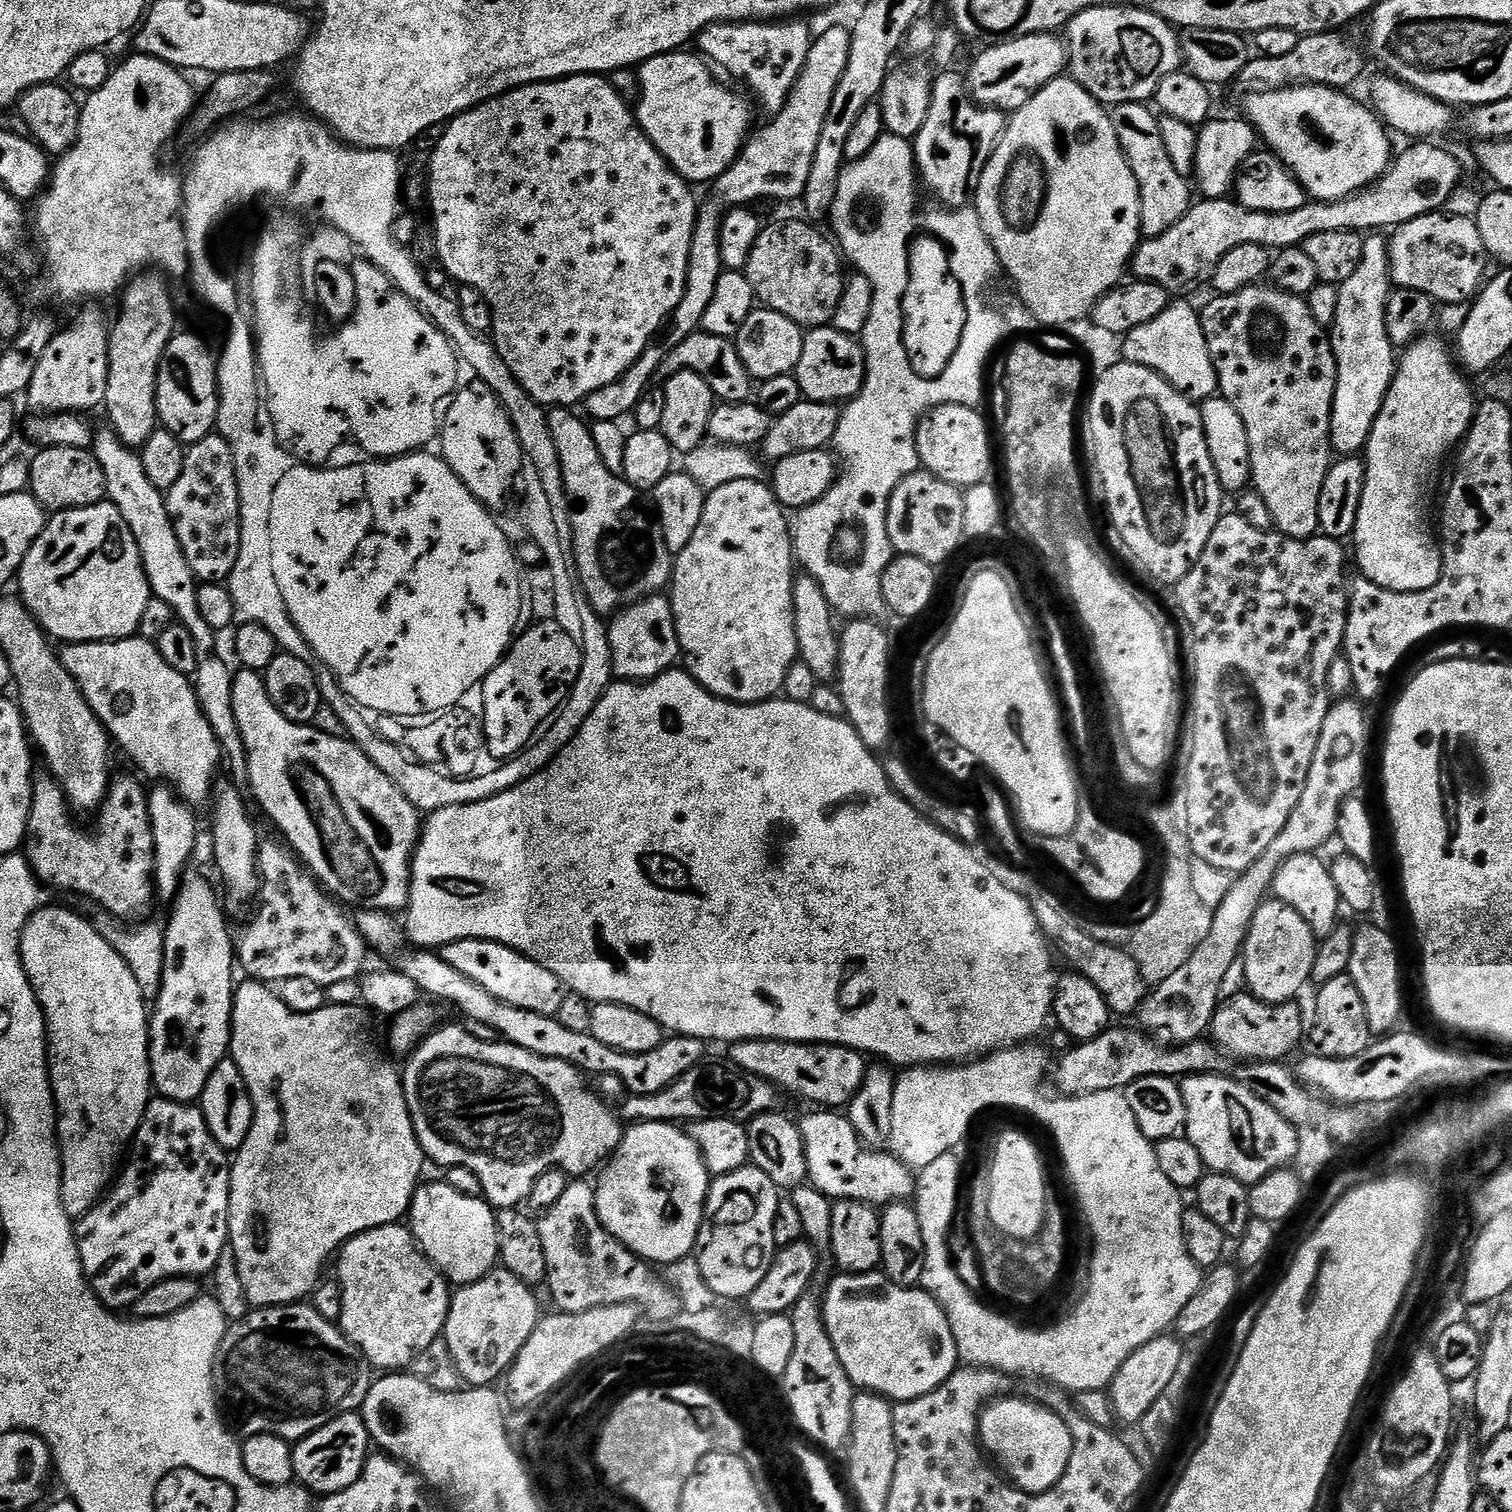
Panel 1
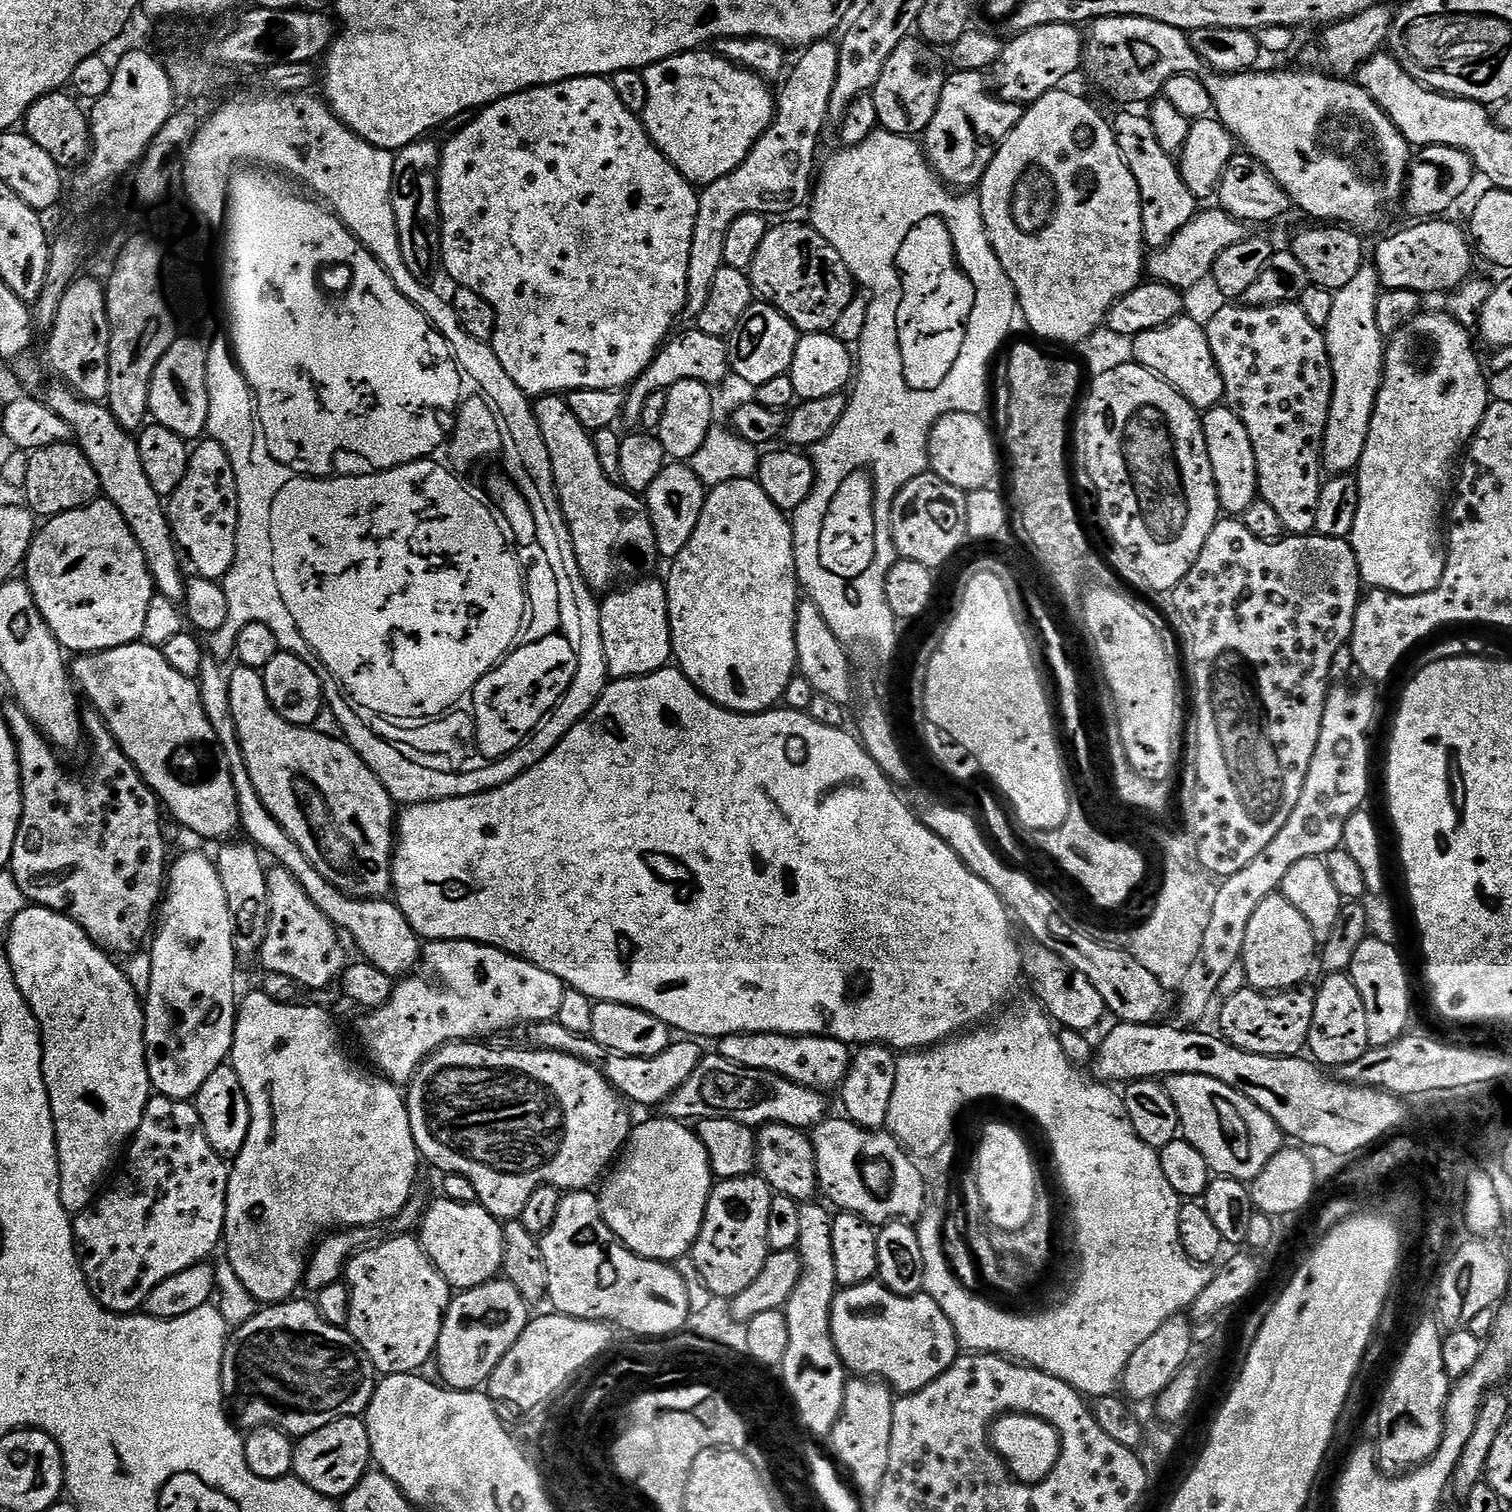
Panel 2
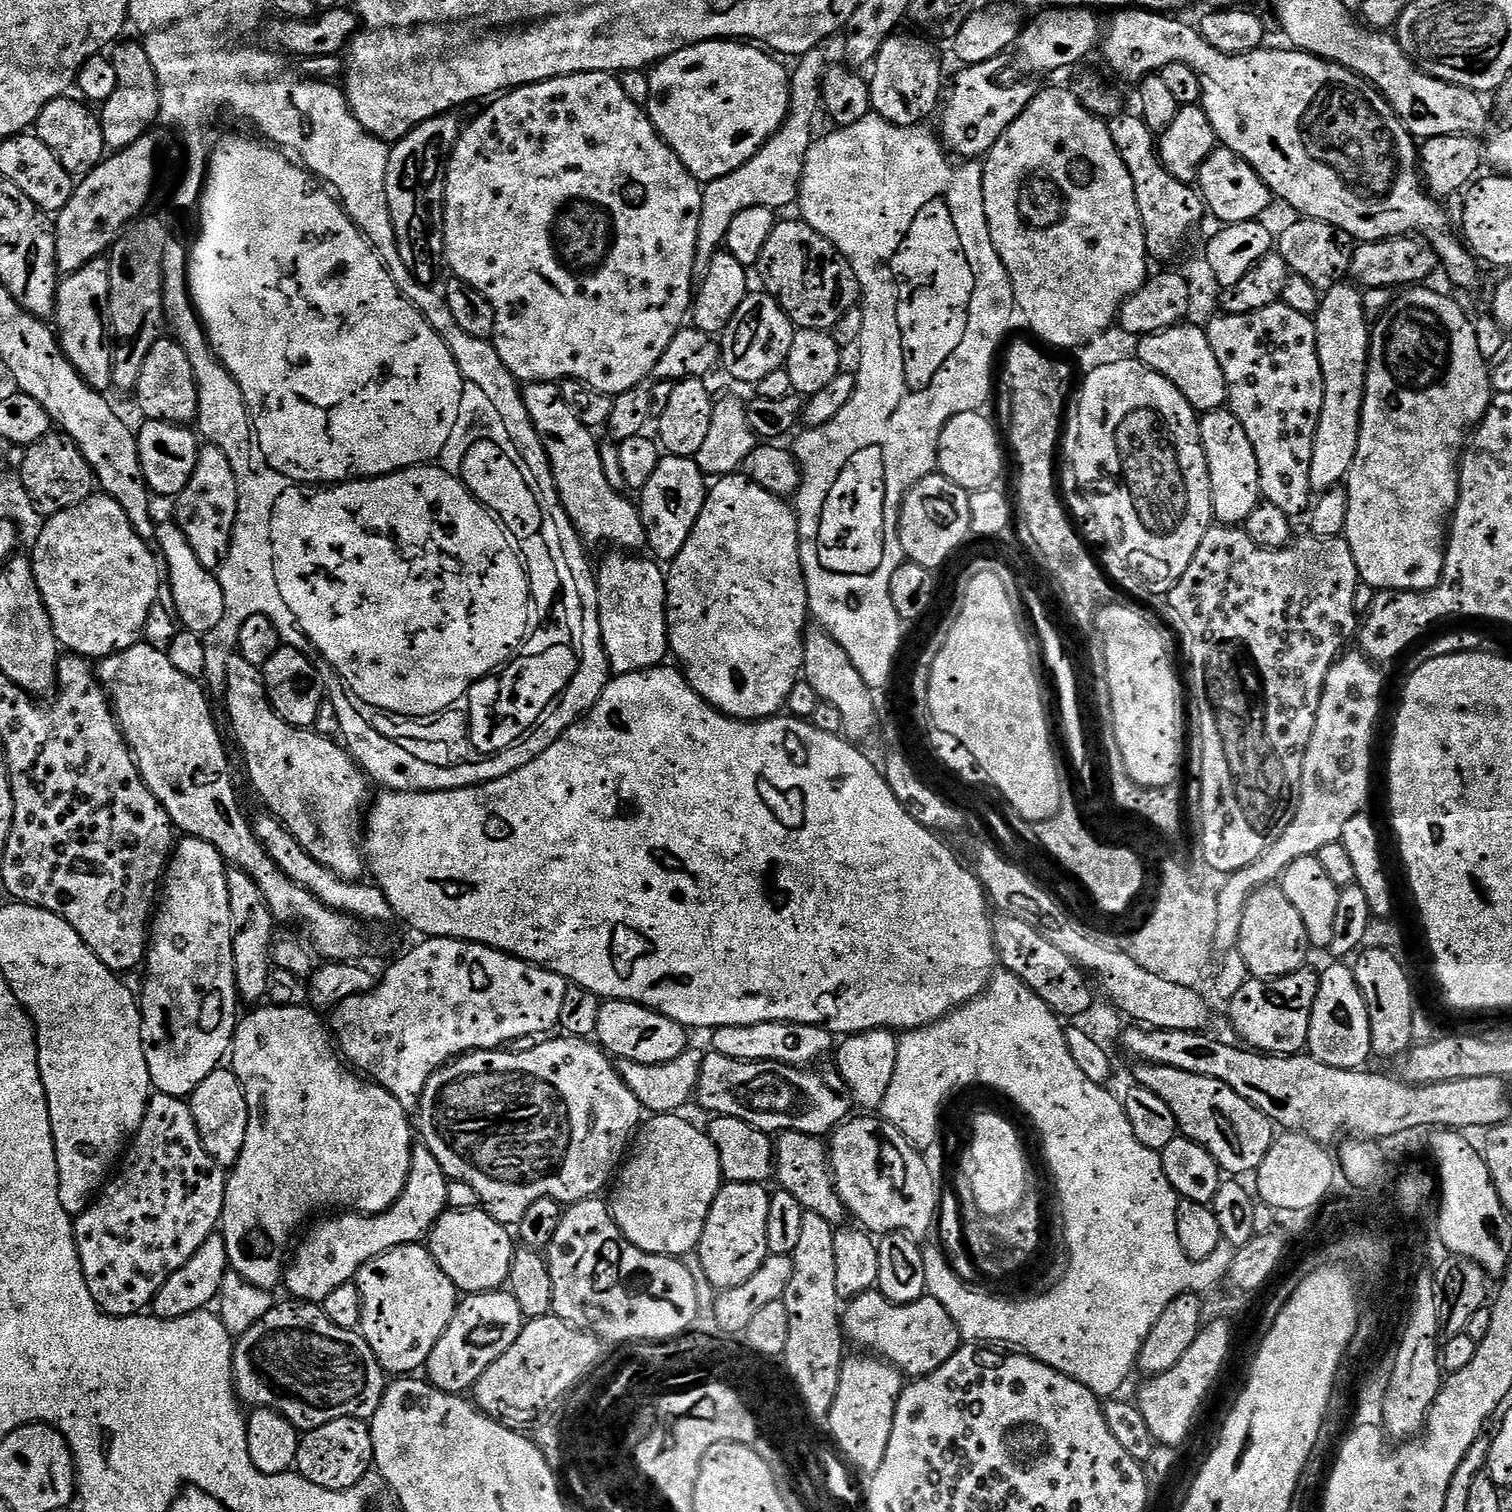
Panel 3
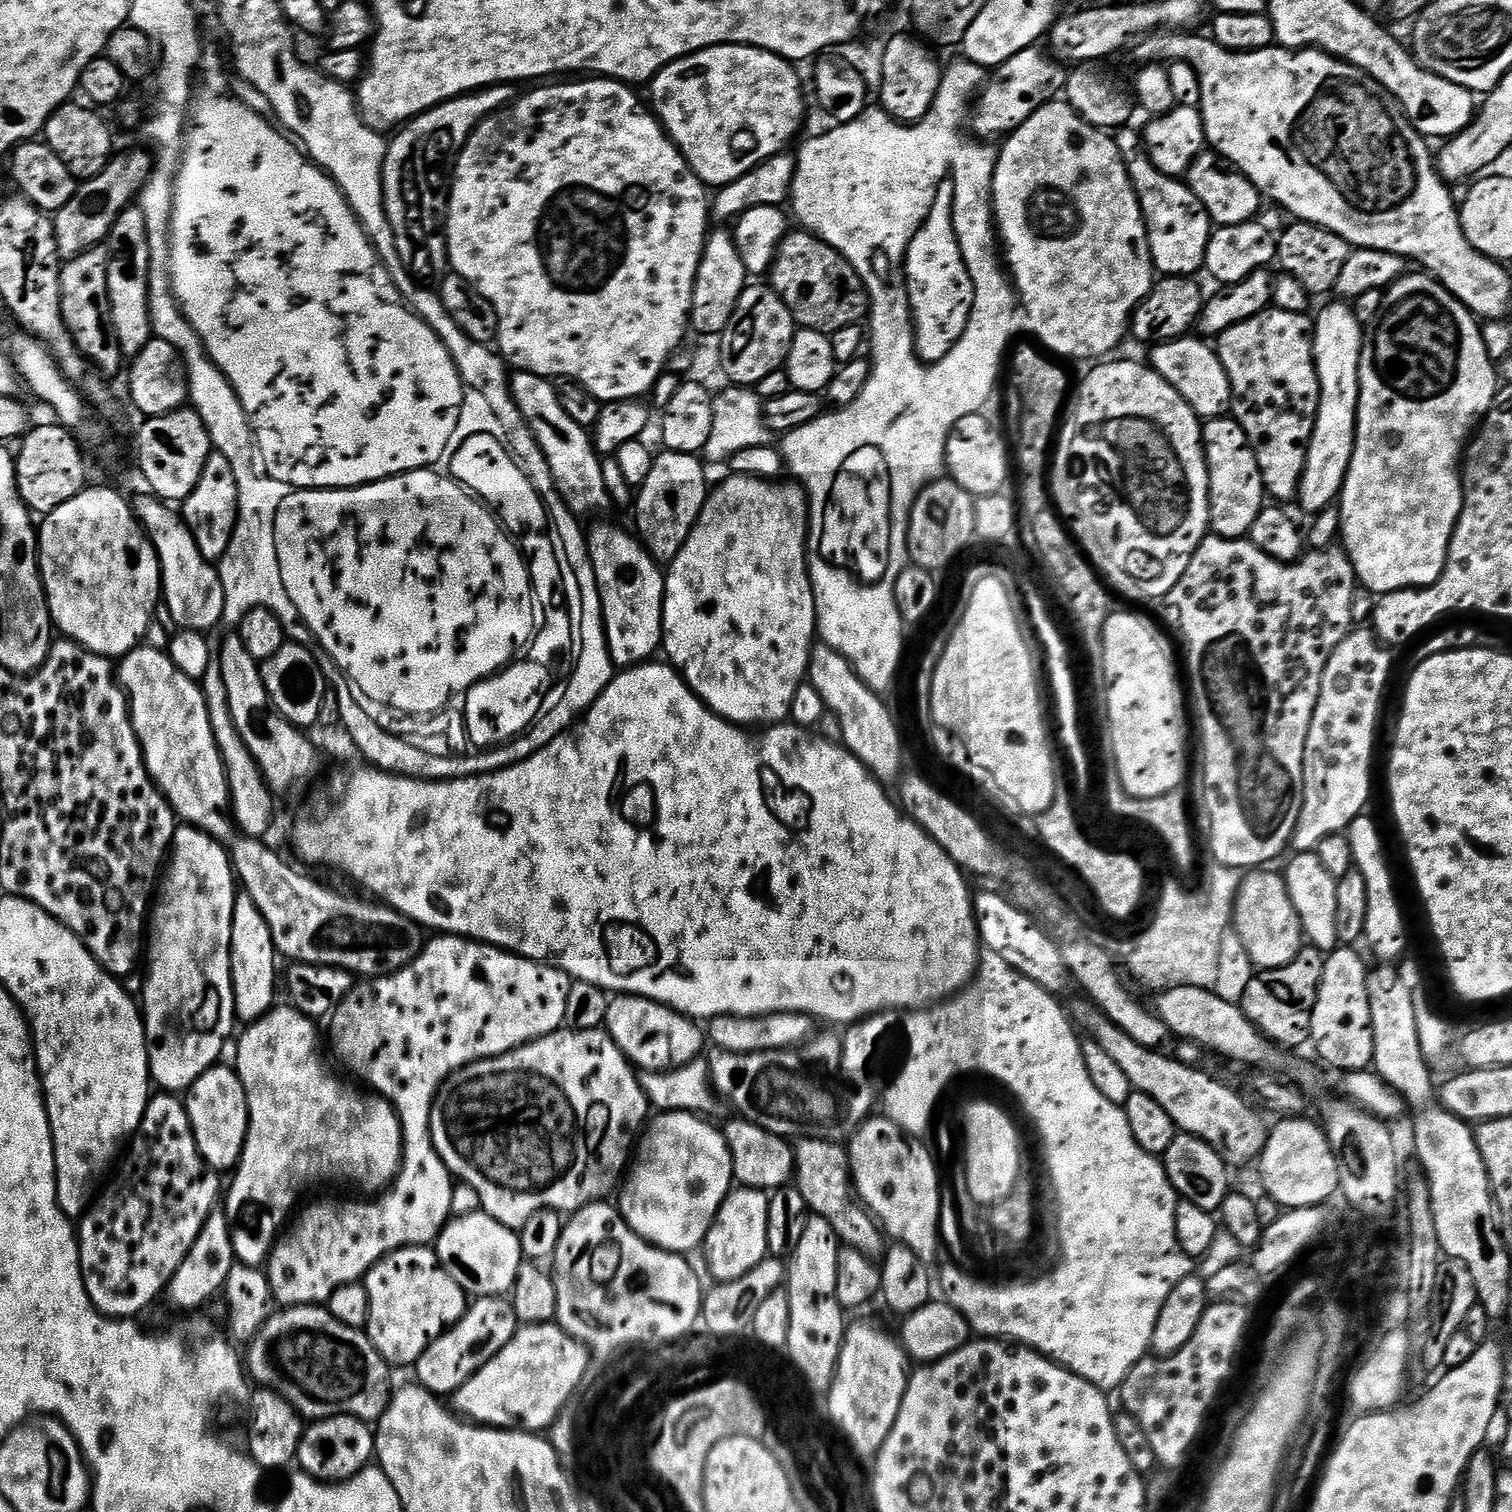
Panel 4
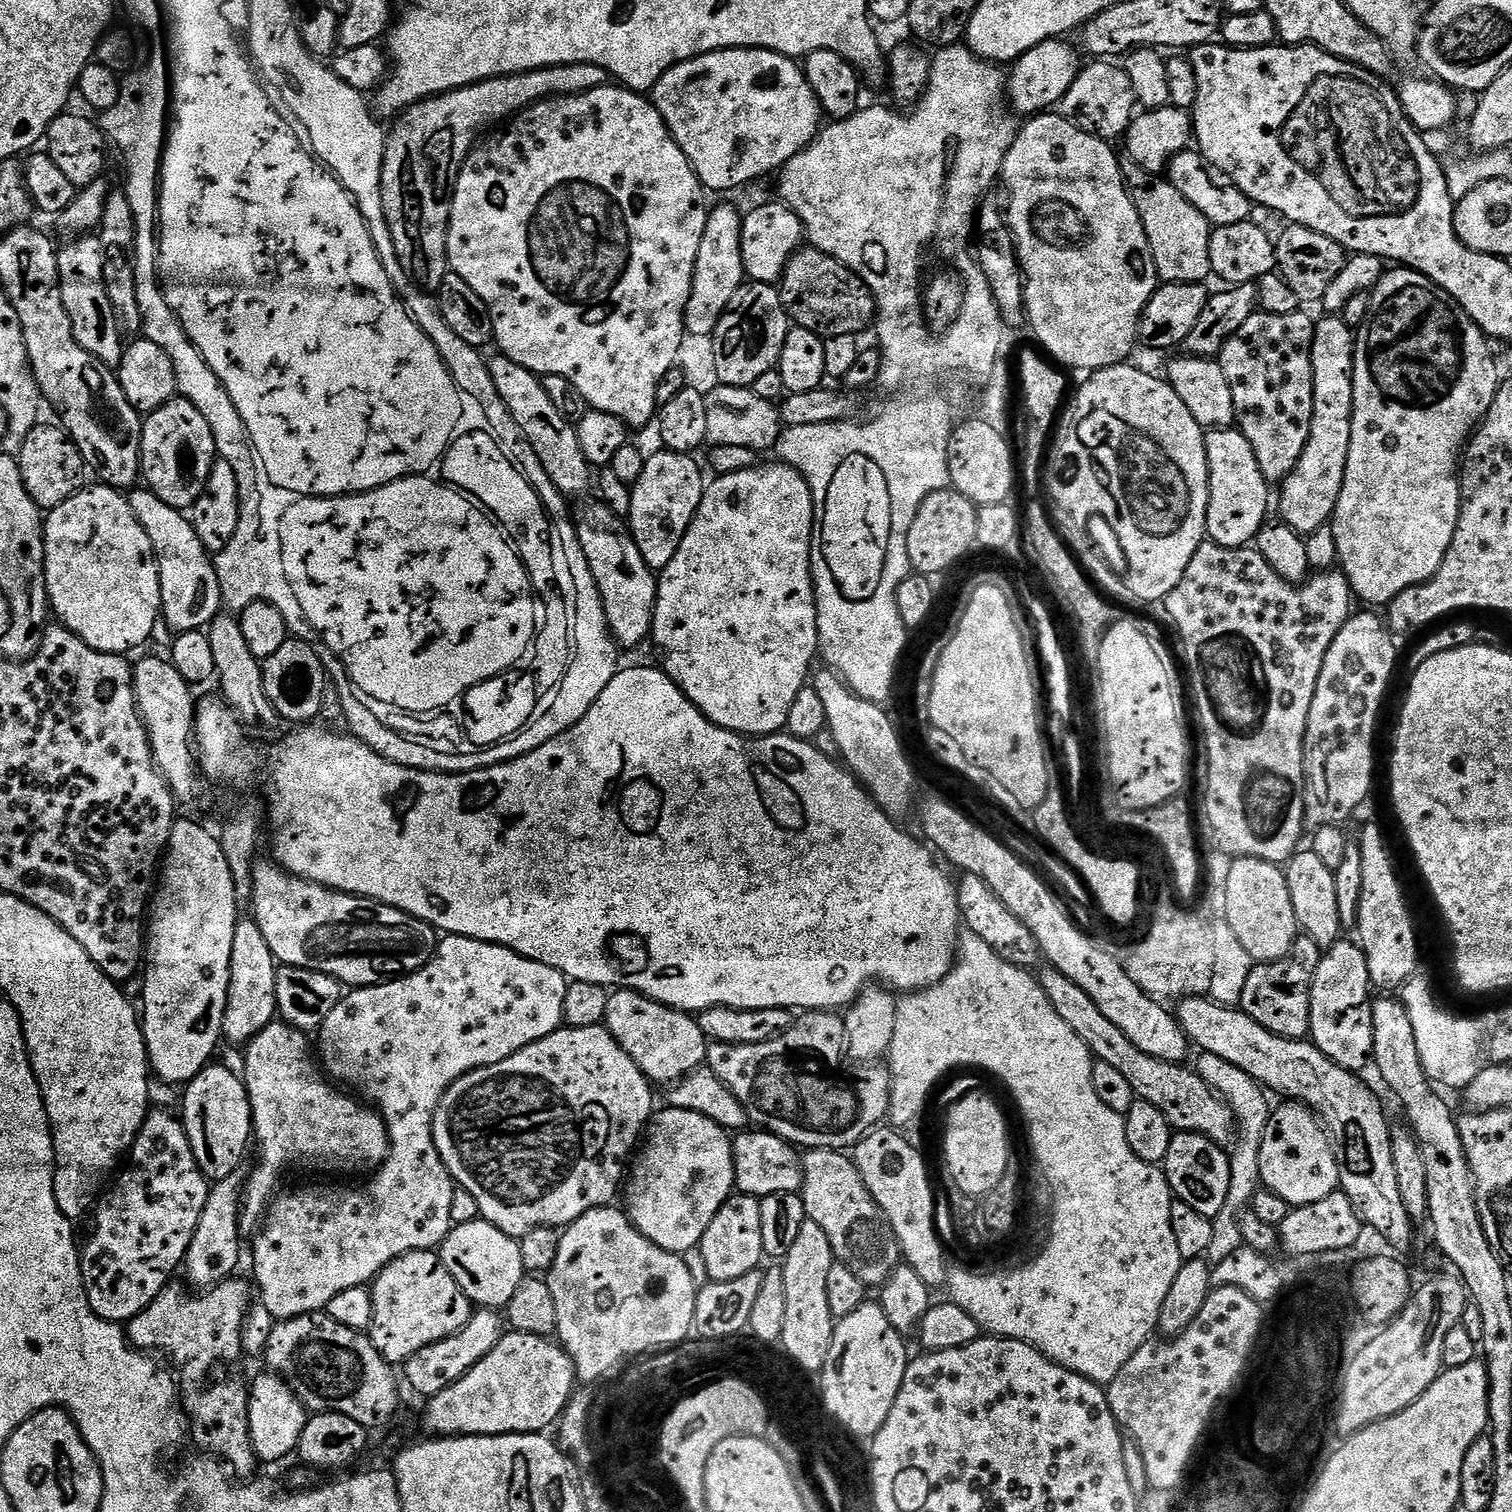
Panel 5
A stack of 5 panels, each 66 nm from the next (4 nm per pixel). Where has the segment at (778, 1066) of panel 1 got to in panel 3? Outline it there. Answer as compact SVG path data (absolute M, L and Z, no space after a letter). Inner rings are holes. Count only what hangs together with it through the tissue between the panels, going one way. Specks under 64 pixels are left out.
M785 1020L778 1022L758 1022L750 1026L722 1026L711 1029L711 1051L722 1054L726 1058L734 1058L738 1062L778 1062L792 1064L795 1068L808 1068L815 1060L831 1053L834 1048L833 1033L817 1024L787 1024Z

